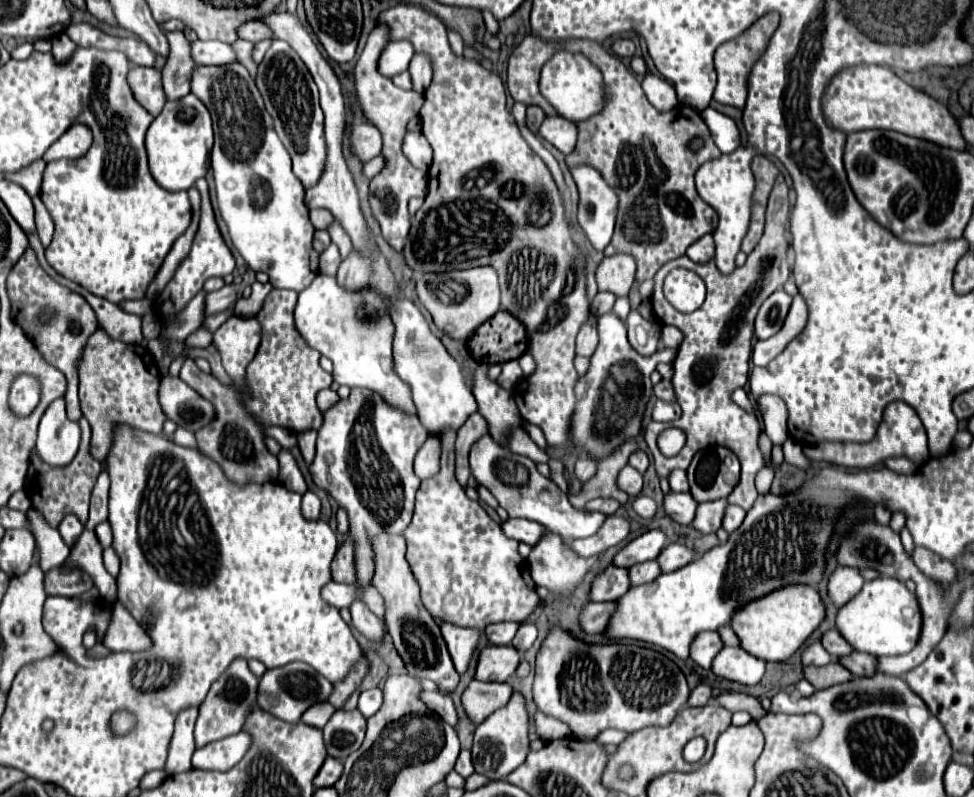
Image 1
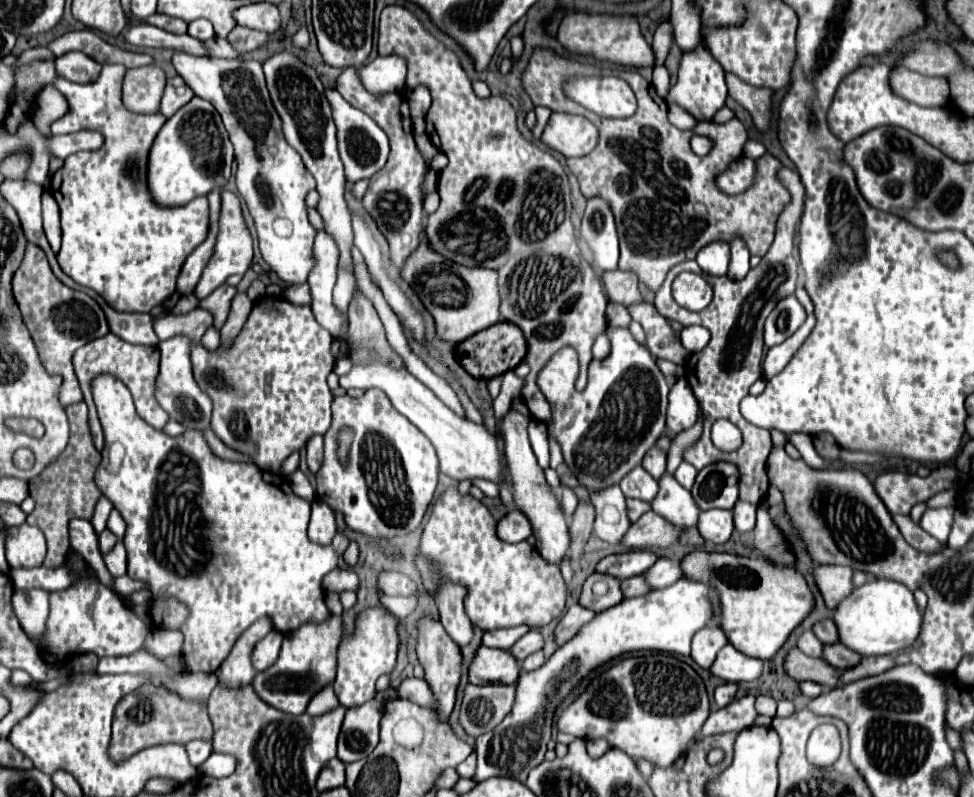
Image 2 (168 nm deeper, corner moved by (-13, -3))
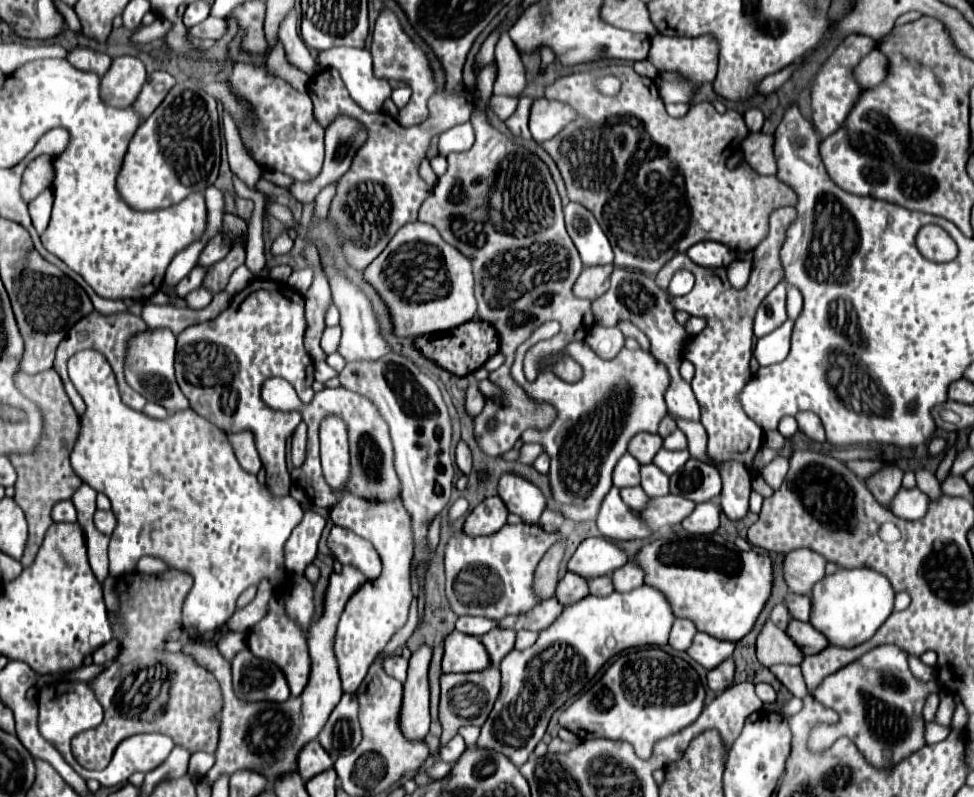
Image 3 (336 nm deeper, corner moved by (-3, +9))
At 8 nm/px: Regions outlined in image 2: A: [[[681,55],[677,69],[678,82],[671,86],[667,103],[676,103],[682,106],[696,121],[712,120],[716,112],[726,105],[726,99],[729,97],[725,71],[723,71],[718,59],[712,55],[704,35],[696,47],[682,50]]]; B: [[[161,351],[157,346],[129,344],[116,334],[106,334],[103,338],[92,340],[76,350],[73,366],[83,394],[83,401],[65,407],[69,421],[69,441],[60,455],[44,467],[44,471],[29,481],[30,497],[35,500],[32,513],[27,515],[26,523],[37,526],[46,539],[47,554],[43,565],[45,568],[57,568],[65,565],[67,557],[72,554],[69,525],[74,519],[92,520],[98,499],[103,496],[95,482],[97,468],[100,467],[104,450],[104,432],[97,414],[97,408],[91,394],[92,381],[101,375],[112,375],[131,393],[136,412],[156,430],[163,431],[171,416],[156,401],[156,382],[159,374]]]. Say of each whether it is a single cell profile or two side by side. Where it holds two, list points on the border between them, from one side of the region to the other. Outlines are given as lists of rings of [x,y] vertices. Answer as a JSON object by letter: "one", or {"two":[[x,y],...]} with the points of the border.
{"A":"one","B":{"two":[[83,401],[88,411],[91,440],[93,446],[100,453]]}}

